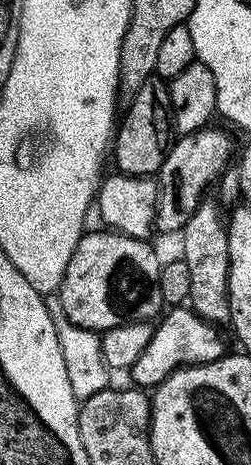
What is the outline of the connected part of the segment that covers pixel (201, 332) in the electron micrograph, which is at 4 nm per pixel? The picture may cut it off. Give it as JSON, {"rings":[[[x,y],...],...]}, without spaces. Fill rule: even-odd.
{"rings":[[[170,306],[156,324],[151,341],[147,341],[147,349],[143,349],[135,365],[129,367],[128,378],[133,378],[132,382],[138,388],[152,389],[171,377],[171,373],[175,373],[180,367],[194,367],[221,359],[227,353],[227,347],[217,331],[220,330],[214,324],[197,315],[188,306]]]}

